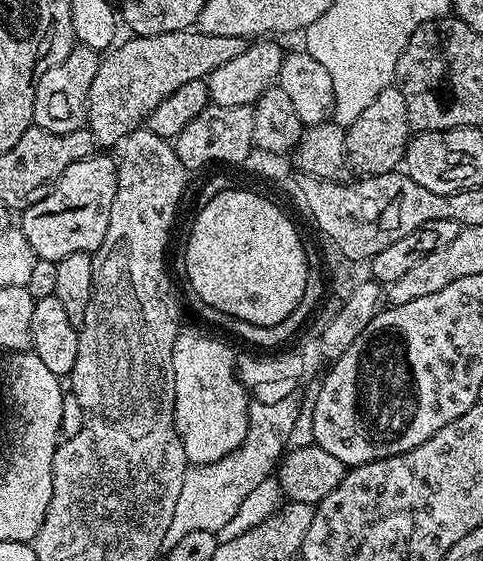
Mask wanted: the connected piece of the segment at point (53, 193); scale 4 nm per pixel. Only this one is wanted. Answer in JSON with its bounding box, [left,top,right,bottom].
[18,155,117,261]

